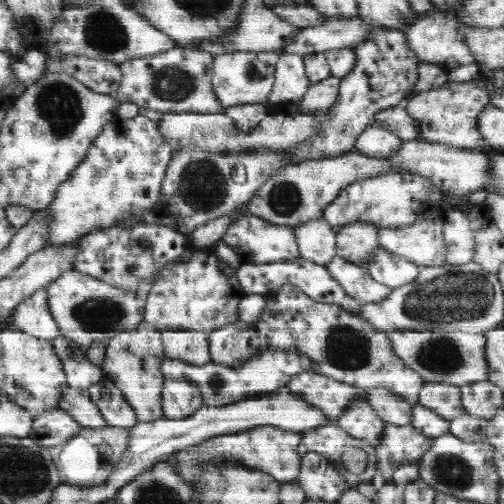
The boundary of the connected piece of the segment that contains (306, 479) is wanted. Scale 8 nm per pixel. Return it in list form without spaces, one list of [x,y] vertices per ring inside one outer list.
[[[308,451],[301,456],[301,469],[296,480],[305,491],[308,499],[334,503],[350,484],[346,477],[337,470],[321,454]]]

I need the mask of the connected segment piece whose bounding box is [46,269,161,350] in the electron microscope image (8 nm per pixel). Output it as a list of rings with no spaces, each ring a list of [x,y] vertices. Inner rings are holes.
[[[66,270],[60,278],[47,286],[48,306],[56,319],[60,334],[87,350],[91,345],[104,343],[123,330],[136,328],[145,321],[145,306],[153,283],[161,278],[156,274],[152,282],[140,284],[138,292],[125,292],[98,278],[83,274],[78,270]]]

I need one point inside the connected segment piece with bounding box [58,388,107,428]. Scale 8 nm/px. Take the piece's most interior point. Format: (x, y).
(77, 402)

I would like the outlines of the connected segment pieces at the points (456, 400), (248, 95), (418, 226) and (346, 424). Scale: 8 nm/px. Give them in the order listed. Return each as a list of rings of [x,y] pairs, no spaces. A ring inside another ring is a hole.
[[[425,382],[419,392],[419,403],[449,421],[465,413],[460,386]]]
[[[264,51],[262,54],[257,52],[231,52],[216,55],[213,60],[211,83],[213,84],[214,94],[217,96],[220,104],[227,109],[230,106],[264,102],[274,86],[275,68],[279,55],[280,53],[277,51]]]
[[[421,219],[406,227],[379,228],[379,246],[420,267],[447,263],[443,220]]]
[[[358,396],[356,401],[338,416],[337,424],[350,436],[376,445],[382,438],[385,421],[380,418],[376,409],[366,402],[366,399]]]

